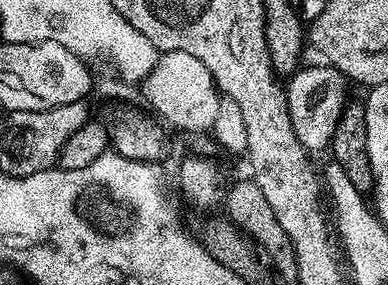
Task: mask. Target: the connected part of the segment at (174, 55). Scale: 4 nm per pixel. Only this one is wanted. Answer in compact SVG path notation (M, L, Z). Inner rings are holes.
M187 51L161 53L157 58L157 66L145 76L143 88L150 105L148 108L166 126L174 130L182 129L185 133L212 130L215 115L219 115L219 103L223 100L211 71L207 71L207 67L203 67L195 55L187 55Z

